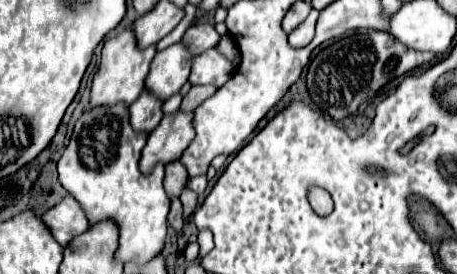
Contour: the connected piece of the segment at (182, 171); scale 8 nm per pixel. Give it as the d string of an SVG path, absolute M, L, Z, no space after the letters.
M176 160L176 162L170 162L168 166L166 166L166 178L164 178L164 188L166 188L166 192L172 196L172 194L180 194L180 190L184 188L184 182L186 182L186 178L188 178L188 172L186 172L186 168L182 166L182 162L180 160Z

